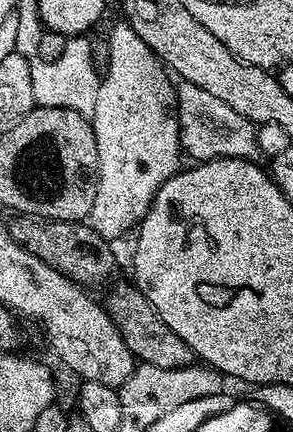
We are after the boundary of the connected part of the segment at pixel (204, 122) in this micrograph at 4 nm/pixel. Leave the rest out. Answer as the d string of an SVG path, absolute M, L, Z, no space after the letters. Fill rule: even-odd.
M183 81L176 90L174 100L176 118L179 120L180 144L183 153L193 161L215 161L218 158L240 158L257 161L261 155L257 146L257 125L234 112L228 104L212 96L204 88Z

